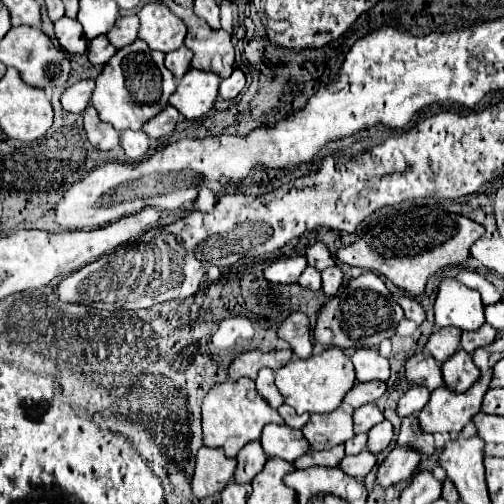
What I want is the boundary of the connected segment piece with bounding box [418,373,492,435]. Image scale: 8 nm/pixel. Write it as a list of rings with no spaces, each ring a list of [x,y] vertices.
[[[486,373],[482,375],[466,393],[452,393],[448,387],[440,387],[440,389],[434,389],[432,391],[432,397],[428,401],[428,405],[420,411],[418,415],[418,421],[420,421],[420,429],[424,433],[450,433],[452,429],[456,429],[456,433],[460,433],[476,413],[480,413],[480,405],[482,405],[482,397],[484,393],[488,391],[488,385],[492,381],[492,373]]]

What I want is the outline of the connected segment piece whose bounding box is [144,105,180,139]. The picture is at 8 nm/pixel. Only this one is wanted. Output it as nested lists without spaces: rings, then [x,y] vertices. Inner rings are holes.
[[[168,105],[166,109],[162,109],[156,117],[152,117],[152,121],[148,121],[148,125],[144,125],[144,131],[148,133],[148,137],[152,139],[158,139],[158,137],[164,137],[164,135],[170,135],[178,123],[178,109]]]

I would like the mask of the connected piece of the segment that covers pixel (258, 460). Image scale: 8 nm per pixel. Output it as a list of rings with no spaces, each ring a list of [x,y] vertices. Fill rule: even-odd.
[[[252,441],[252,443],[244,445],[244,449],[240,449],[236,459],[238,459],[238,467],[234,473],[234,481],[236,483],[250,483],[254,479],[254,475],[264,467],[268,457],[264,455],[260,441]]]

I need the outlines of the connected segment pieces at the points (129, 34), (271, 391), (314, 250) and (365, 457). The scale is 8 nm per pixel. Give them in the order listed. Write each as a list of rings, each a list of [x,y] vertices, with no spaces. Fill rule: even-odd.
[[[136,15],[118,17],[112,31],[108,31],[108,39],[116,49],[130,45],[136,37],[138,37],[138,17]]]
[[[260,369],[258,377],[256,377],[256,389],[268,401],[270,407],[278,409],[284,403],[280,391],[274,385],[274,371],[272,369]]]
[[[324,243],[312,245],[312,247],[306,251],[306,259],[308,259],[308,265],[316,267],[318,271],[324,271],[324,269],[336,265],[336,263],[334,263],[334,257],[330,255],[330,251],[328,251],[328,247],[326,247]]]
[[[364,449],[364,453],[358,453],[358,455],[352,455],[352,457],[346,455],[340,461],[342,471],[352,475],[352,477],[358,477],[358,479],[364,479],[372,471],[374,465],[376,465],[376,457],[370,451],[366,451],[366,449]]]

